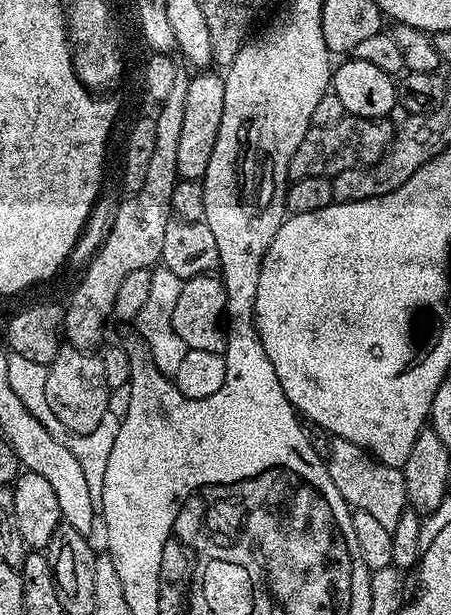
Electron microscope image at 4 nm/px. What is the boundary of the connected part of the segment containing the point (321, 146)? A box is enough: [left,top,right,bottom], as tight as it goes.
[290,115,394,180]

